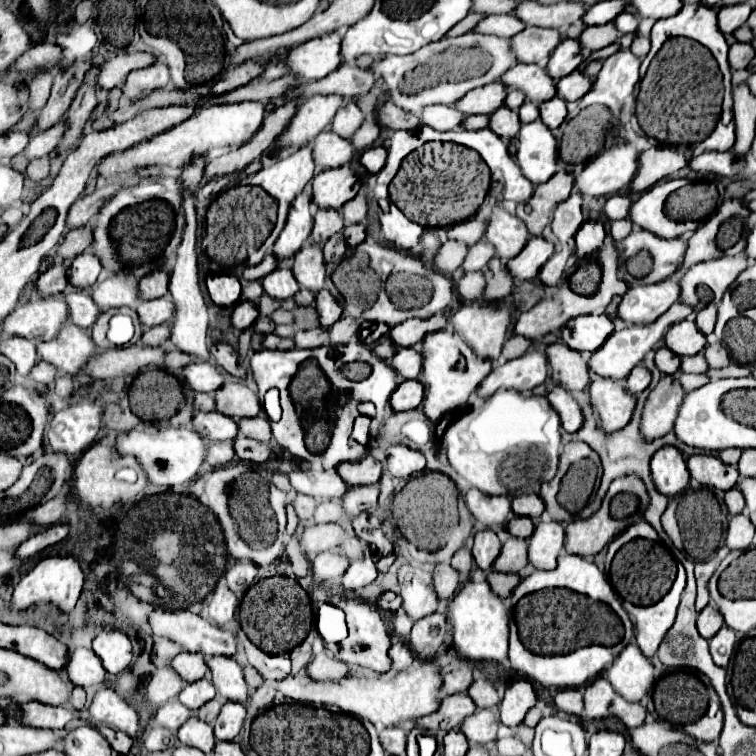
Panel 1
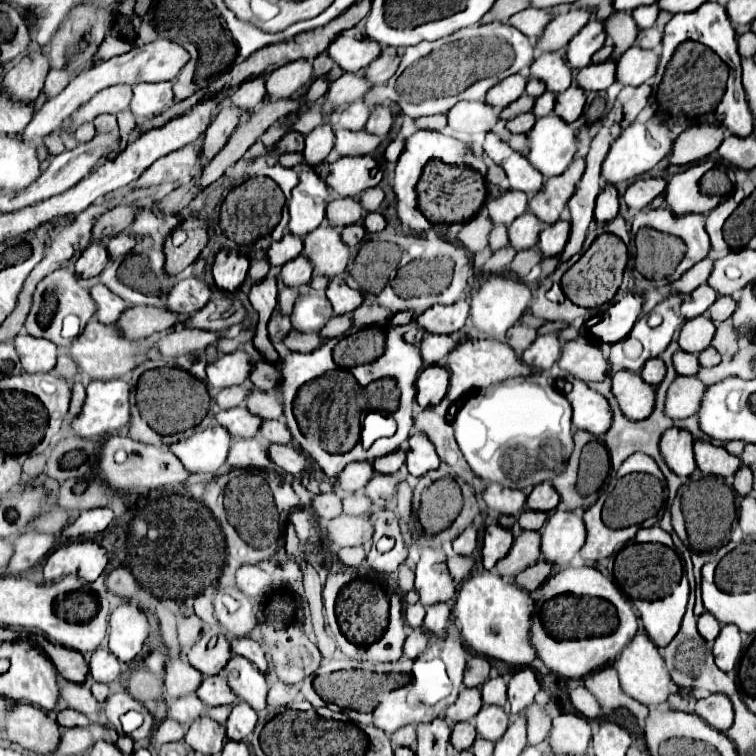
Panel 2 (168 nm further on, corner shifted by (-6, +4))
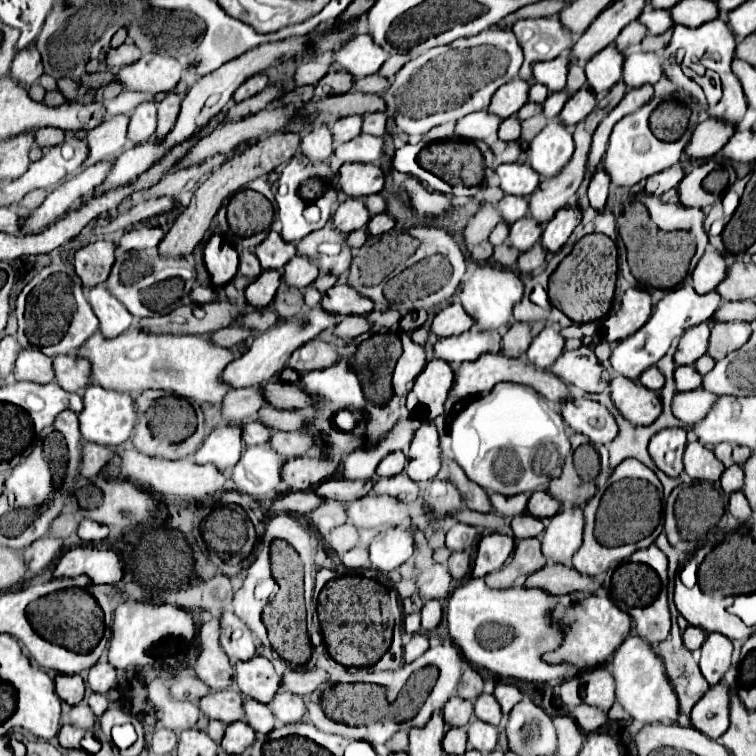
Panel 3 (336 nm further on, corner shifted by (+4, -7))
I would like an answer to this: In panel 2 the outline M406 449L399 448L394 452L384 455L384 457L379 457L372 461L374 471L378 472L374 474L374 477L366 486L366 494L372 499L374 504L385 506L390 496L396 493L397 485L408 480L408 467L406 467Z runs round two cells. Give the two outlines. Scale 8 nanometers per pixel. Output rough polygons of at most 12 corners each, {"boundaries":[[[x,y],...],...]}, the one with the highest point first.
{"boundaries":[[[406,449],[372,461],[374,471],[392,474],[406,461]],[[406,463],[392,474],[375,473],[366,486],[374,504],[384,507],[397,485],[409,481]]]}

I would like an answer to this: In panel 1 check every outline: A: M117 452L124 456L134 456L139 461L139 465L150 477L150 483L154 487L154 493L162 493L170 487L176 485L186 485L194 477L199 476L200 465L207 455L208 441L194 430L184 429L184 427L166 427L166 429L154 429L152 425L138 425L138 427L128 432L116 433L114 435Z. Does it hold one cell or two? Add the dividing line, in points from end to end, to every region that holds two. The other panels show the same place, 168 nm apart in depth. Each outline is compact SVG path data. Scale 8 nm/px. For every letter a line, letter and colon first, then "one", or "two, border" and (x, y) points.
A: one

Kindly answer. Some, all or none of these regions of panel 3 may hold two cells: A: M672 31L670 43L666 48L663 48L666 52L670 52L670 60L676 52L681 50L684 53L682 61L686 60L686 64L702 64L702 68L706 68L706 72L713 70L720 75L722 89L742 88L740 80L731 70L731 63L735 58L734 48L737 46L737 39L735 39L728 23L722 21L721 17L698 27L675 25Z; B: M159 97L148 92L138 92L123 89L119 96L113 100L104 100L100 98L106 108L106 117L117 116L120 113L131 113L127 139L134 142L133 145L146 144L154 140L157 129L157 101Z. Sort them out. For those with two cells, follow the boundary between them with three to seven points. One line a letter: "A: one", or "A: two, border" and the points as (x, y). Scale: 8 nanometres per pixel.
A: one
B: two, border (156, 103), (153, 101), (140, 103), (132, 113)

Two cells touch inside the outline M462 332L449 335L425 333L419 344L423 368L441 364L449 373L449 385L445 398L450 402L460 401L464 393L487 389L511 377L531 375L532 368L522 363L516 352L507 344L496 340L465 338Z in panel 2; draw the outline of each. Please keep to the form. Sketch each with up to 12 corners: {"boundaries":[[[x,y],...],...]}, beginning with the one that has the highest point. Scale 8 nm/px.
{"boundaries":[[[425,333],[419,344],[423,368],[444,365],[465,338]],[[463,338],[444,360],[445,398],[531,375],[507,344]]]}

